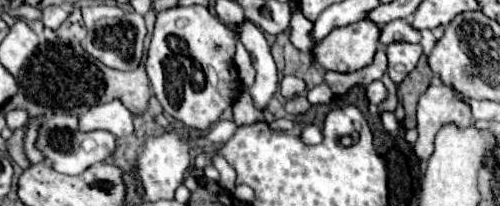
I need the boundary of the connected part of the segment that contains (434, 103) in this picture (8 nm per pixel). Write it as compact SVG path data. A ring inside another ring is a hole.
M429 85L429 89L421 95L417 107L419 139L413 145L415 155L423 161L431 157L435 135L445 123L457 123L459 127L465 127L471 121L471 107L459 97L459 93L455 93L455 89L451 89L451 85Z

